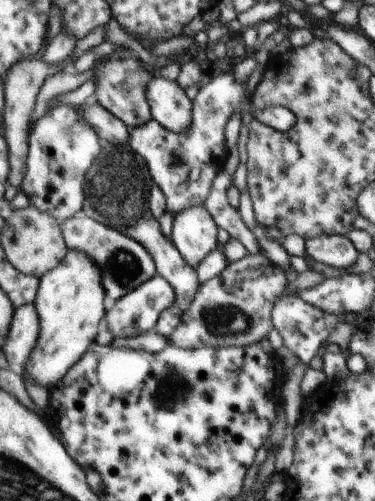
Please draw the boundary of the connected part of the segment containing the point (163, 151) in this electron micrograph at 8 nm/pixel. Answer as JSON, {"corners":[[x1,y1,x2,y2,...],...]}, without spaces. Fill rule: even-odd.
{"corners":[[233,72,214,78,205,78,200,84,193,104,193,122,184,133,172,133,155,119,129,130,128,146,146,161,153,186,157,186,166,201,166,212,172,216,187,207,203,205,210,196,214,180,225,160,226,133,229,118,235,111,243,112,250,105,253,118,270,125,275,130,286,131,293,126,294,114,285,107,255,109,249,96,249,85,239,81]]}

